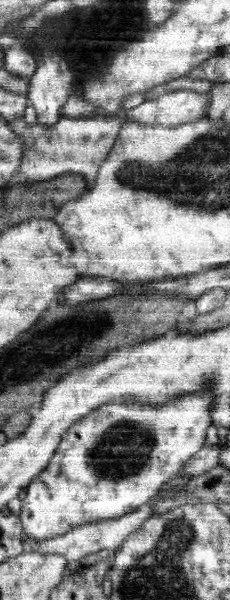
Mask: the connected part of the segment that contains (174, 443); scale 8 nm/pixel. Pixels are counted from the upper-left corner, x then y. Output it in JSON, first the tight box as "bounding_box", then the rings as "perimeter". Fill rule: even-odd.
{"bounding_box":[19,390,214,541],"perimeter":[[[206,390],[188,391],[186,394],[175,395],[169,400],[170,404],[162,408],[156,404],[150,406],[150,403],[142,403],[140,399],[115,399],[114,403],[103,404],[90,415],[84,415],[74,422],[62,434],[62,440],[46,468],[32,478],[27,486],[19,514],[26,536],[36,541],[48,540],[66,534],[80,525],[120,518],[143,503],[150,502],[158,494],[158,490],[166,482],[170,482],[170,478],[174,478],[188,459],[202,448],[206,430],[213,425],[214,418],[208,412],[212,394],[208,394]]]}

